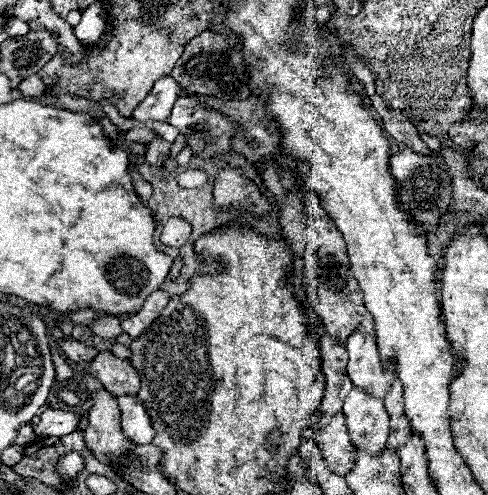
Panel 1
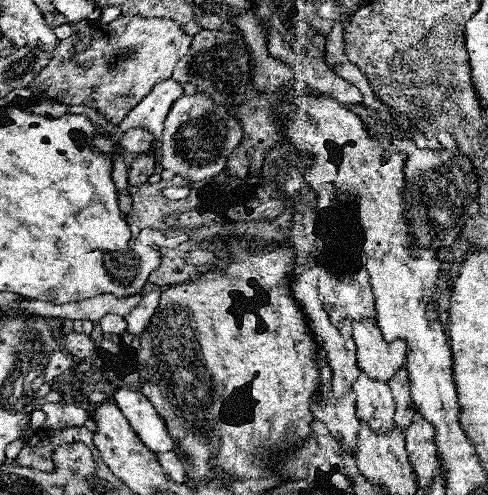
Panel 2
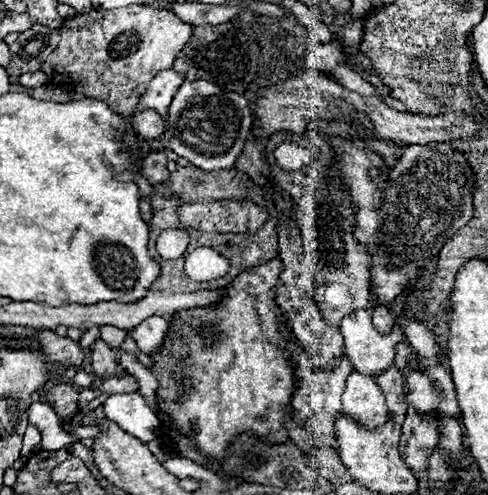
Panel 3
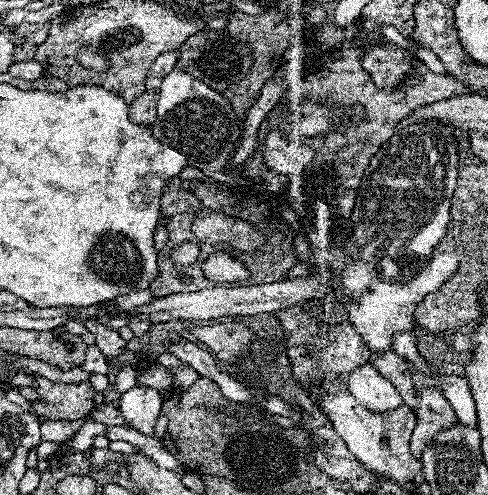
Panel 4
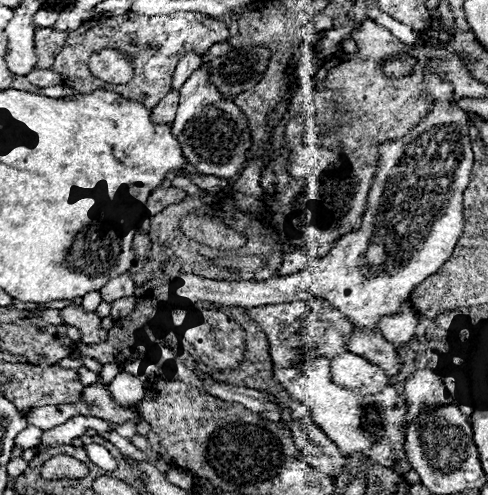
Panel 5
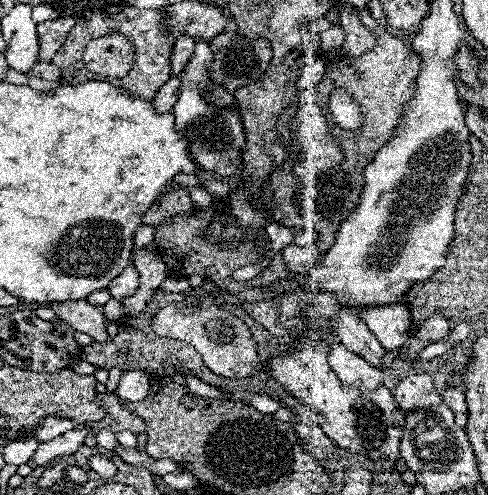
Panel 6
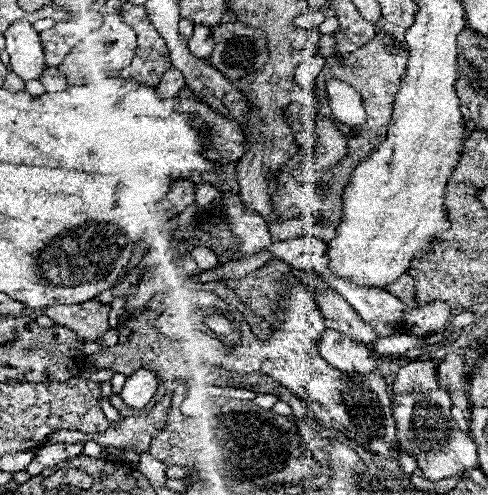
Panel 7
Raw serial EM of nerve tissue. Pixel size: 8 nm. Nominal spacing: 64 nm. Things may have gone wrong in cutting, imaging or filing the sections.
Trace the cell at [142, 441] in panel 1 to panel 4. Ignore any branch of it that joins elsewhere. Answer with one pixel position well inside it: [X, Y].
[142, 407]

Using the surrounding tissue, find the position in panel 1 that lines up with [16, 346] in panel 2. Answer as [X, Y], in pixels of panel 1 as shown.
[2, 348]

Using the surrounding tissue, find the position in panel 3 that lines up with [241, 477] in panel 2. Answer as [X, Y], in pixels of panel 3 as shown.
[224, 470]

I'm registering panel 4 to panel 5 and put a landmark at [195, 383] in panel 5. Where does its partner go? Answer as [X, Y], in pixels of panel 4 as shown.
[214, 390]

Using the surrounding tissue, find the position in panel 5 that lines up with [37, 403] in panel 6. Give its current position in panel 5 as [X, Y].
[36, 394]

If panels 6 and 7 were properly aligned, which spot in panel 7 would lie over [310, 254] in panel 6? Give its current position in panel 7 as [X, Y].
[308, 247]

